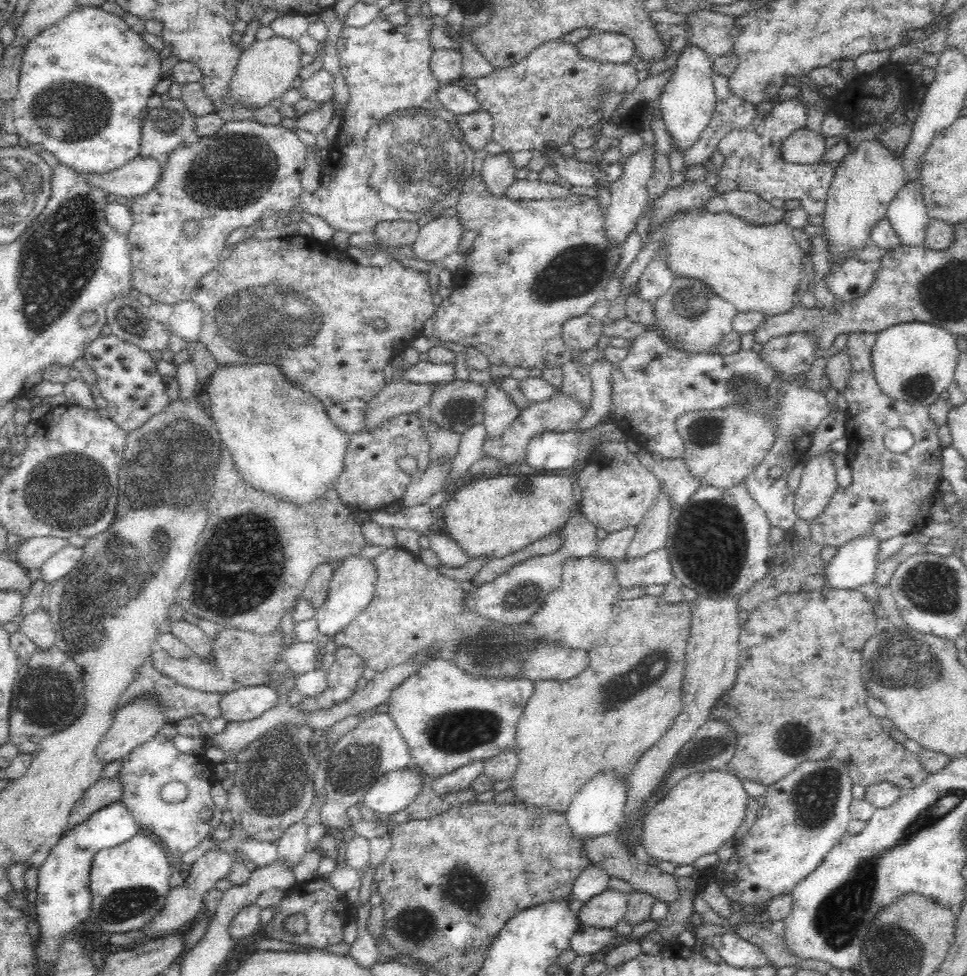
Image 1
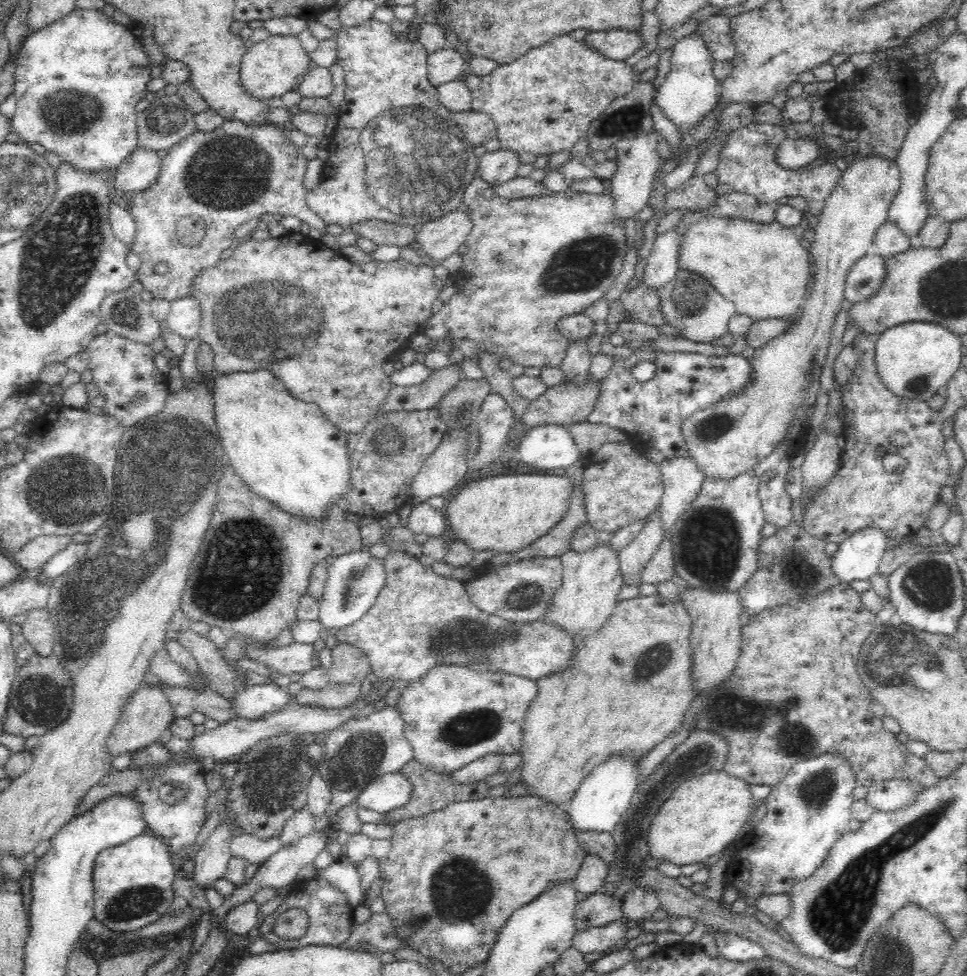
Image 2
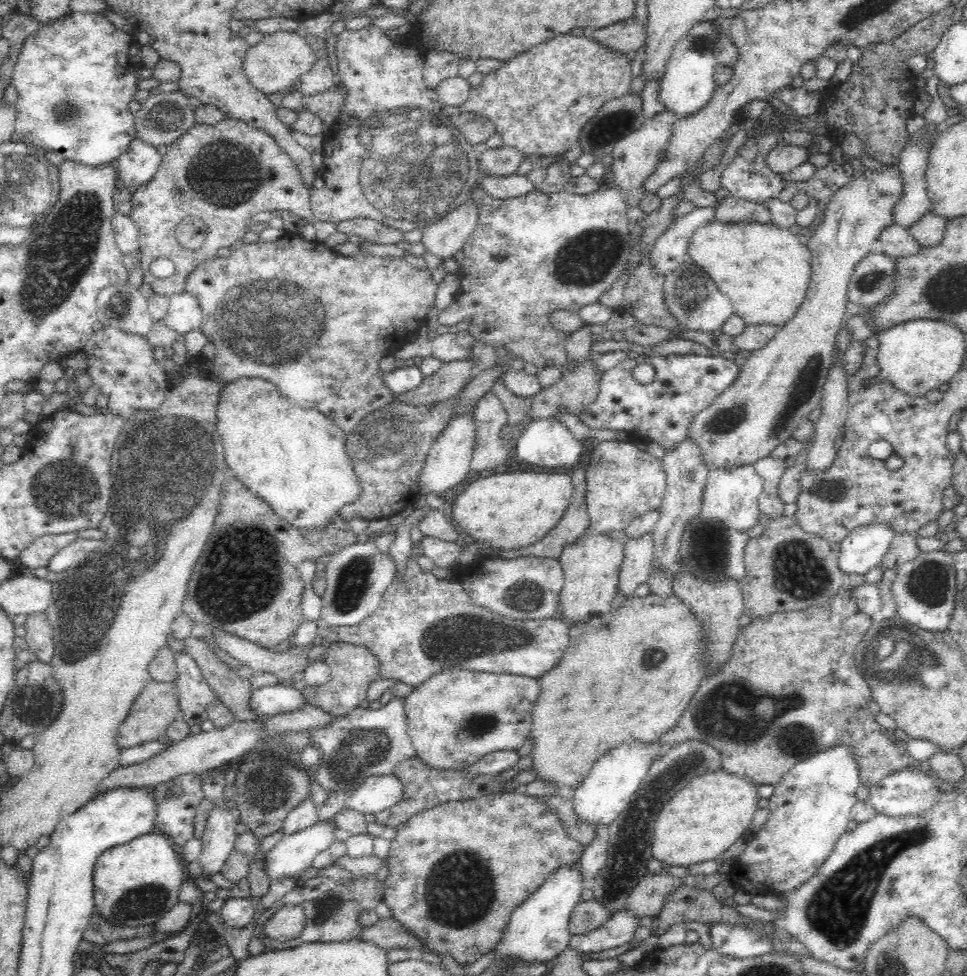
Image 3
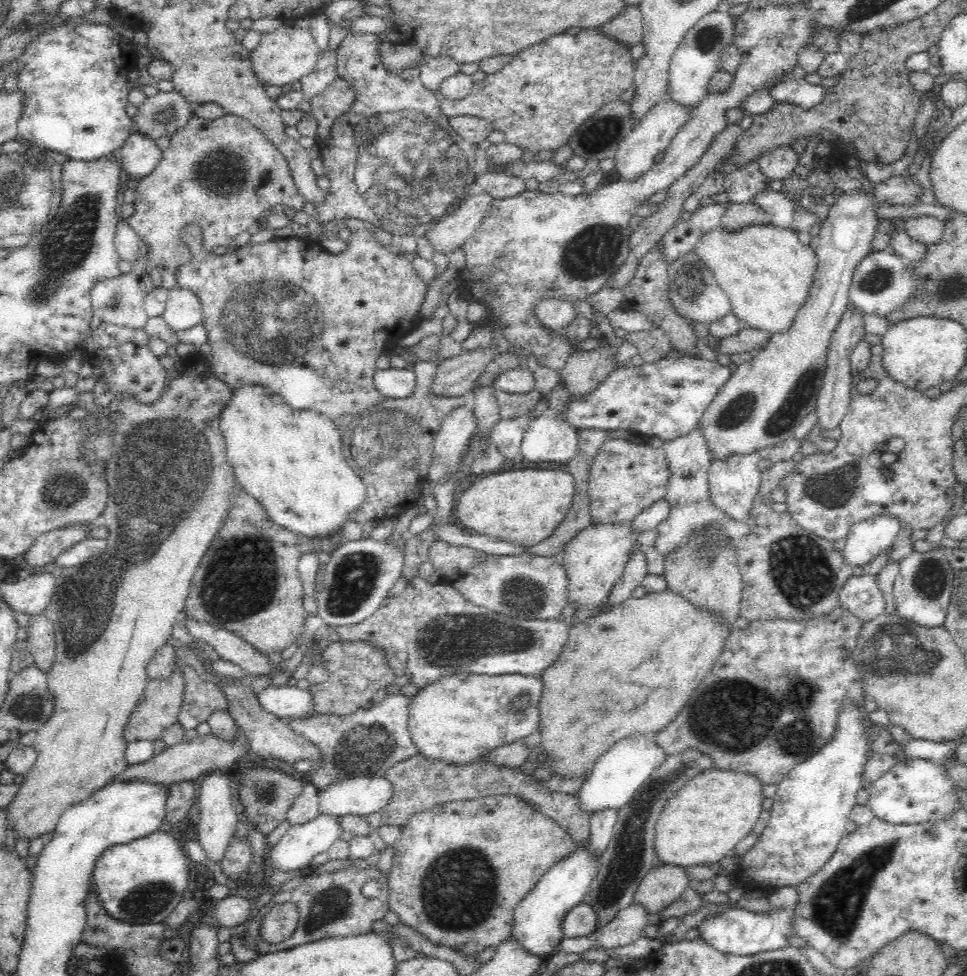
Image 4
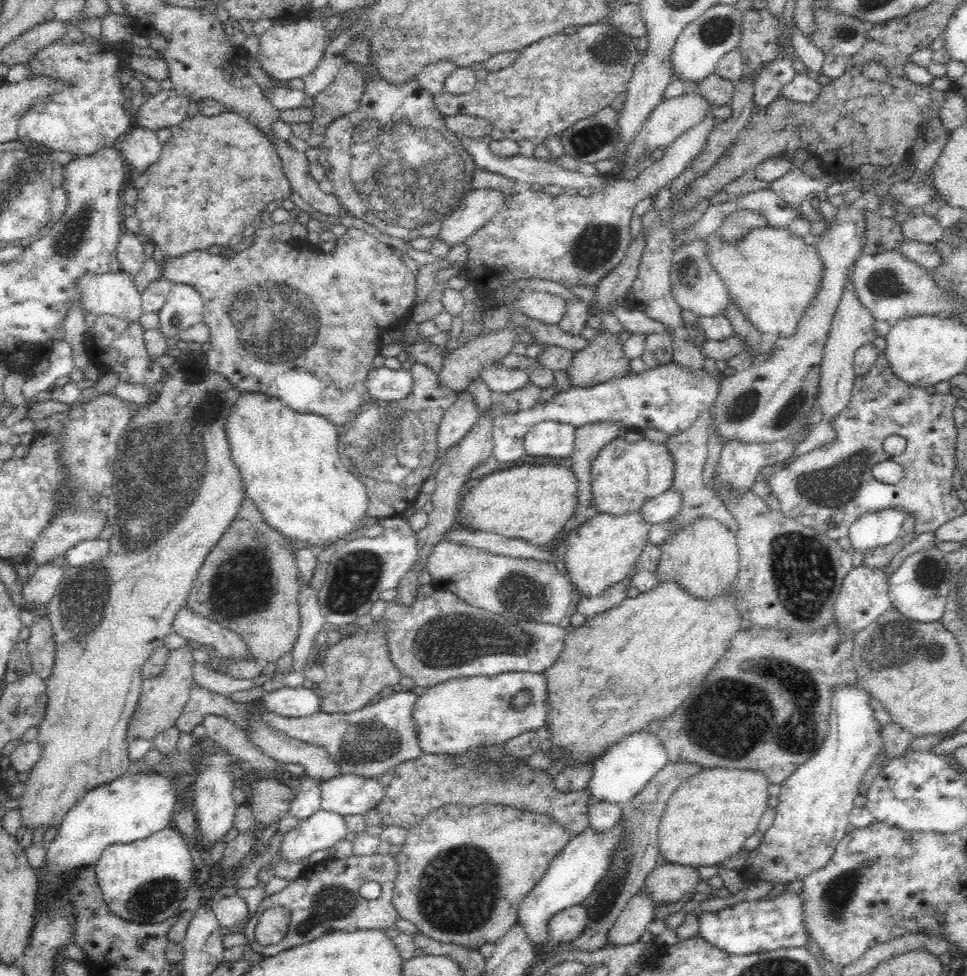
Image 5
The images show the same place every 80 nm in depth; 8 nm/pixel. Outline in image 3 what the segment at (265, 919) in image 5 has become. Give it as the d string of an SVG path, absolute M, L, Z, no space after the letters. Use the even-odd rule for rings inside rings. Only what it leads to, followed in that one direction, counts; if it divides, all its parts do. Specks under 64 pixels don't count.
M278 904L273 909L273 915L263 926L263 933L272 940L290 940L304 928L304 911L300 906Z

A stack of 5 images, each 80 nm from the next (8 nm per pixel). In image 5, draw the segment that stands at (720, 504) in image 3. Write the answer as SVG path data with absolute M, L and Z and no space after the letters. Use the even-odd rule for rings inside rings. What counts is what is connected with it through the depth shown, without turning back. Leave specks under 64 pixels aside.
M730 438L723 442L719 465L715 476L729 486L729 490L751 488L756 474L767 466L788 458L794 450L794 442L742 442Z

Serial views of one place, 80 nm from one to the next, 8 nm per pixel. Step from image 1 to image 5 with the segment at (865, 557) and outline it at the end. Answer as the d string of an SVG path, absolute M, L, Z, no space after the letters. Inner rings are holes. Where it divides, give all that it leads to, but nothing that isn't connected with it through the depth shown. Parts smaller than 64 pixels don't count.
M884 508L878 512L870 512L862 514L854 521L849 528L849 538L851 540L852 551L858 550L864 555L876 546L886 546L895 540L896 537L902 535L902 523L905 512L901 508Z

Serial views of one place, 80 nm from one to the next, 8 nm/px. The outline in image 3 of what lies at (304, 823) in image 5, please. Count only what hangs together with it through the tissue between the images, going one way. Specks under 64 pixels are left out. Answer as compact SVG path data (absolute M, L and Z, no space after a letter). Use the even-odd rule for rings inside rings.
M316 822L308 829L285 835L265 854L265 867L268 876L303 875L311 866L314 857L329 848L335 840L333 822Z

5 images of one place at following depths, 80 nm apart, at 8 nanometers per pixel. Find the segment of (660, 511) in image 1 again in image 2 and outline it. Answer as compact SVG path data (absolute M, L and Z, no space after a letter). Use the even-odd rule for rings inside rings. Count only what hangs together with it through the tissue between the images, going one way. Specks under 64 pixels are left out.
M656 510L649 514L647 523L643 526L643 529L618 553L623 585L638 587L639 584L642 583L641 572L643 566L652 559L652 556L658 549L658 544L660 544L662 540L664 540L664 531L662 531L662 525L660 525L660 513Z

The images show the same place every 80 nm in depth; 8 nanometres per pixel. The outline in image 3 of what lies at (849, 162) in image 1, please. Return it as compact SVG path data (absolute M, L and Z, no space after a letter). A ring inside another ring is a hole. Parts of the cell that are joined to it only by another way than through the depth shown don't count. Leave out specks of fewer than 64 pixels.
M886 165L880 173L865 171L861 176L852 177L846 187L834 193L822 213L823 221L810 233L807 247L812 253L811 283L796 315L788 324L779 327L776 335L763 348L750 352L739 366L740 372L734 382L724 388L710 406L694 416L694 422L688 427L688 436L701 448L709 468L734 468L738 464L753 464L758 458L768 456L778 444L792 438L796 428L820 405L835 350L835 337L847 319L851 276L857 263L870 253L872 242L879 238L883 229L895 223L890 211L905 190L899 167L891 165Z

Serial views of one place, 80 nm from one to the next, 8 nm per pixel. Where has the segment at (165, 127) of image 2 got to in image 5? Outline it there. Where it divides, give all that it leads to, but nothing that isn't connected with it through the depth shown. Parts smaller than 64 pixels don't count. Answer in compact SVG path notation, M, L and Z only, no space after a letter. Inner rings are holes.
M160 89L145 100L133 115L133 124L160 130L182 122L187 117L187 110L192 101L183 94L170 90Z

